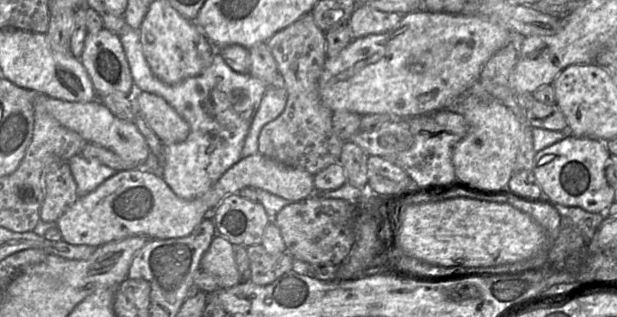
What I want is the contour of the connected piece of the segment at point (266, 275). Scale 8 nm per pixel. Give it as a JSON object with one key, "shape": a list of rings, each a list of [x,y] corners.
{"shape":[[[262,244],[246,247],[246,251],[251,269],[250,280],[257,285],[269,285],[292,271],[294,258],[287,251],[270,254]]]}

